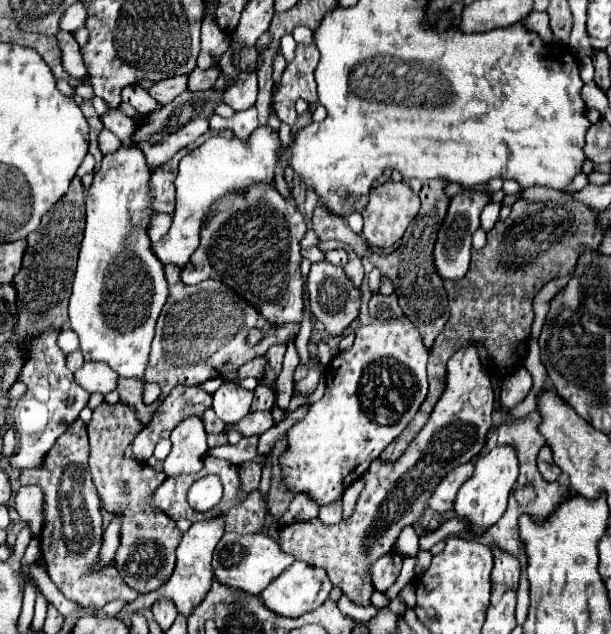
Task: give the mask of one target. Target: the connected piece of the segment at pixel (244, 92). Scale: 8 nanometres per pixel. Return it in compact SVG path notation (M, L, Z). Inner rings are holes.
M239 73L239 79L225 93L225 103L235 111L245 111L255 105L257 99L257 75L255 73Z

